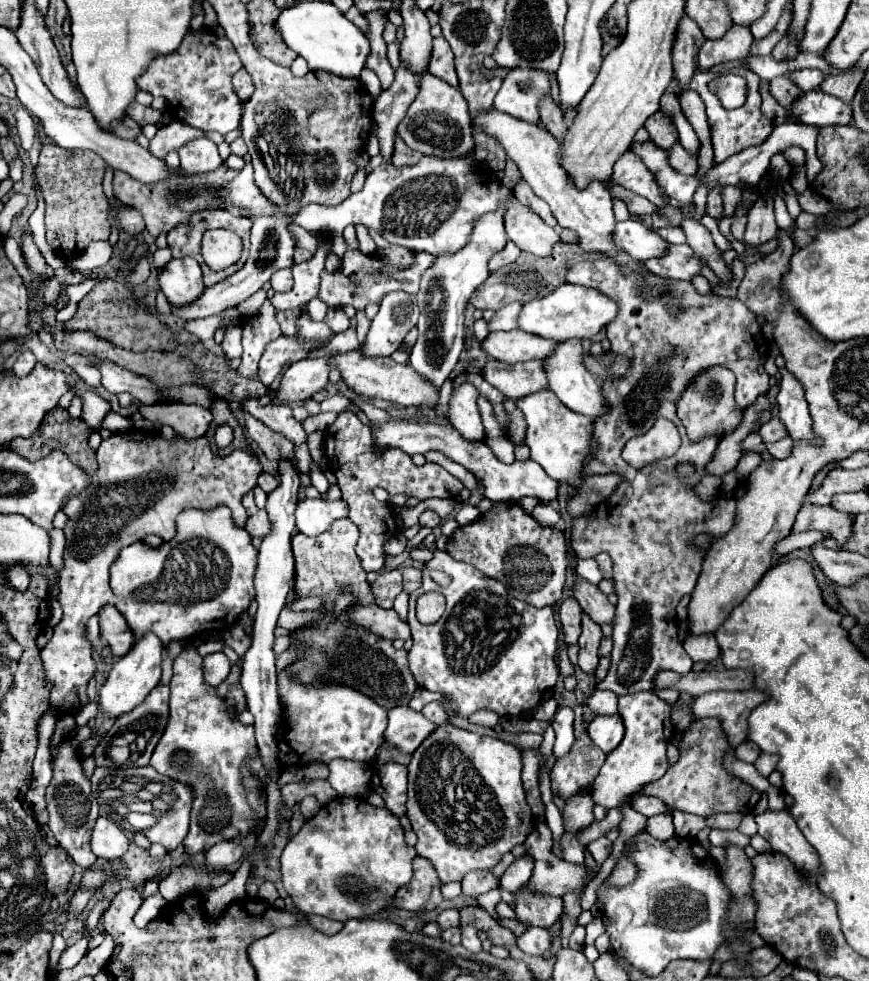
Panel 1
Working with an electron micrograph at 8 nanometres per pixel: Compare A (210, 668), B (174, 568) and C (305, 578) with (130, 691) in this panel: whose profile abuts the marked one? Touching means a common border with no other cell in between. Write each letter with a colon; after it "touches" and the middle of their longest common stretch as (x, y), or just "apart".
A: apart
B: touches (157, 637)
C: apart

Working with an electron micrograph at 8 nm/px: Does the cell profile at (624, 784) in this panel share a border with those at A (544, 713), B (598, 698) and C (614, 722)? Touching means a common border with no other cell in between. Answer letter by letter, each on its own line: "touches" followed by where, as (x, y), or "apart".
A: apart
B: touches (617, 704)
C: touches (623, 734)

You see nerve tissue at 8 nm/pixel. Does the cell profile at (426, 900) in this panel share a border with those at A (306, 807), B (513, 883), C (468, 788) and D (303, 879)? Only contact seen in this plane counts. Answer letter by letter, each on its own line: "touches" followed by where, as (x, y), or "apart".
A: apart
B: apart
C: touches (430, 866)
D: touches (409, 880)

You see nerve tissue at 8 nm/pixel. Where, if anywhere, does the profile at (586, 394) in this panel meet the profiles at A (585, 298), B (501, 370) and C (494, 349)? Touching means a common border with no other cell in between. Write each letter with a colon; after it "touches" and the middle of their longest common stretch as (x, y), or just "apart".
A: touches (572, 338)
B: touches (546, 374)
C: touches (553, 353)

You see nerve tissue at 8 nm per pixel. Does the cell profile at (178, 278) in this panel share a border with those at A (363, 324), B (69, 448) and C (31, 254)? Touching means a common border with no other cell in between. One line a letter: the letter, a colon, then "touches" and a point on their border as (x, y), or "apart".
A: apart
B: apart
C: apart

